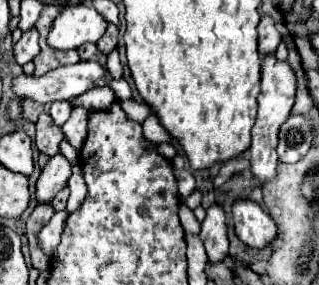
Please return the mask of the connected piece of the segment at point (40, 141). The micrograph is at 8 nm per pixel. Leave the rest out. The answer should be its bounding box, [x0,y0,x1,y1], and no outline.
[35,113,65,157]

